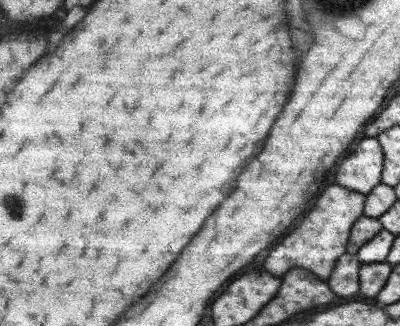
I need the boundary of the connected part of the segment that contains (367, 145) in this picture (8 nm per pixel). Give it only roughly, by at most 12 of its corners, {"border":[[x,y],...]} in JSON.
{"border":[[377,137],[359,141],[335,173],[345,189],[367,195],[381,184]]}

